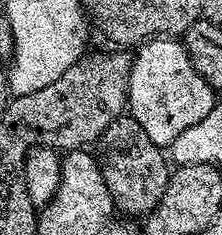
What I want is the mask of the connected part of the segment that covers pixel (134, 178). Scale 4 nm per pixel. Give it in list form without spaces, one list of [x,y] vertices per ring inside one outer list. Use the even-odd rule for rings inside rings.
[[[129,113],[120,115],[103,130],[97,144],[97,158],[101,177],[105,177],[112,204],[118,210],[120,207],[125,214],[140,217],[146,217],[155,210],[167,188],[169,159],[164,148],[149,141],[149,133],[145,133]]]

